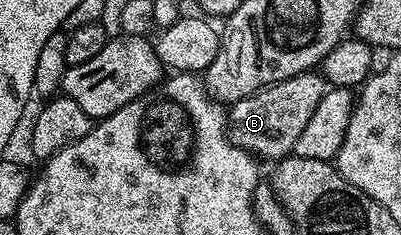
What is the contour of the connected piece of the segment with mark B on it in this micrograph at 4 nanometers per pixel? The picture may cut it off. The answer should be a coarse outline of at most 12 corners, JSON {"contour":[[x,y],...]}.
{"contour":[[321,72],[233,102],[230,140],[263,162],[291,156],[320,107]]}

